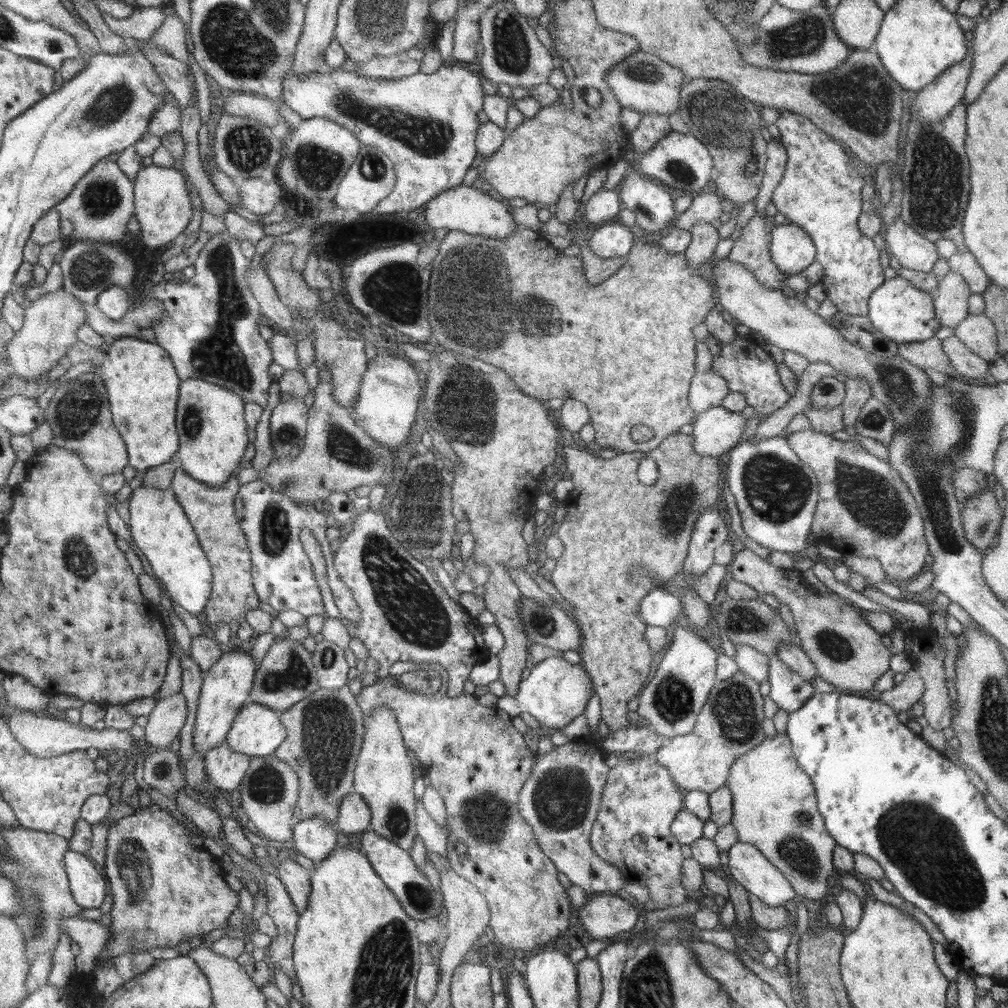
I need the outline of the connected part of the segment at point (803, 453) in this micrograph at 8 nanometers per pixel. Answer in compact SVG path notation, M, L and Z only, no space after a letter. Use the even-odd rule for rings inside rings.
M812 428L791 433L786 438L790 448L807 464L818 479L818 501L813 515L811 532L828 547L843 555L874 558L880 562L888 583L910 582L914 575L925 570L926 556L929 555L924 533L924 521L916 500L909 492L908 485L899 472L886 460L870 454L854 441L842 441Z

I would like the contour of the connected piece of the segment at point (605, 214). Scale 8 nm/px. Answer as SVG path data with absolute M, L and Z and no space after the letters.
M601 188L590 197L586 206L582 207L581 221L583 224L613 222L613 218L621 208L622 204L617 189Z

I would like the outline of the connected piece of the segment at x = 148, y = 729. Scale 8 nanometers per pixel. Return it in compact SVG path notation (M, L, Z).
M181 692L156 701L145 726L146 749L168 750L172 740L181 734L186 717L187 704Z

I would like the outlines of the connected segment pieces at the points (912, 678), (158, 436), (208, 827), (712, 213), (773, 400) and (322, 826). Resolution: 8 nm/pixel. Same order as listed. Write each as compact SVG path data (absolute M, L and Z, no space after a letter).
M915 669L905 670L904 679L894 685L892 690L882 692L880 701L891 706L897 713L907 711L915 702L921 699L924 692L924 681Z
M118 337L111 341L106 359L100 367L100 375L108 390L110 410L112 410L116 430L126 443L128 464L144 474L150 467L170 462L176 457L179 436L175 416L181 380L178 378L170 355L159 344L136 337Z
M184 787L176 792L175 800L178 812L198 826L198 829L205 832L208 837L220 838L219 836L222 836L222 819L215 810L192 799L186 794Z
M704 190L693 195L693 203L672 222L674 228L681 228L691 233L692 227L700 221L714 222L722 216L722 201L718 193Z
M736 334L734 340L722 345L721 353L713 360L711 368L727 382L729 392L741 392L748 405L752 406L762 418L784 406L791 397L778 376L777 362L752 336Z
M321 816L294 822L292 835L294 848L316 864L337 847L337 833L336 827Z

